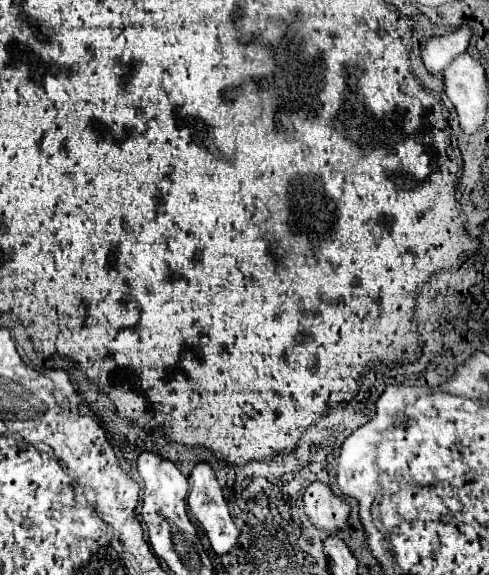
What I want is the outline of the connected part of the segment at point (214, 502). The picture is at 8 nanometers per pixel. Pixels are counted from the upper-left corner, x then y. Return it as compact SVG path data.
M199 463L195 465L189 481L189 509L207 531L213 551L217 555L225 555L225 545L233 545L239 537L239 531L229 515L229 507L217 477L207 463Z

